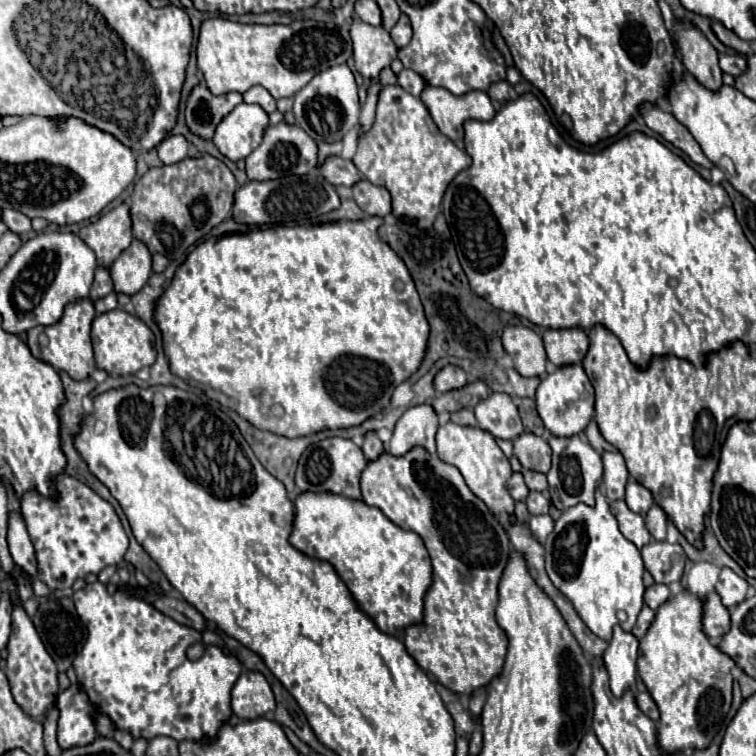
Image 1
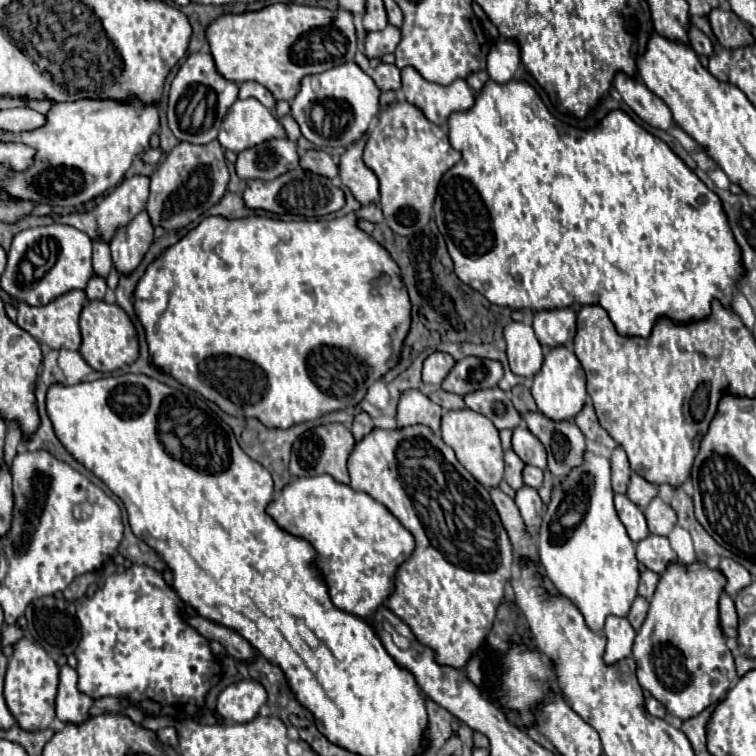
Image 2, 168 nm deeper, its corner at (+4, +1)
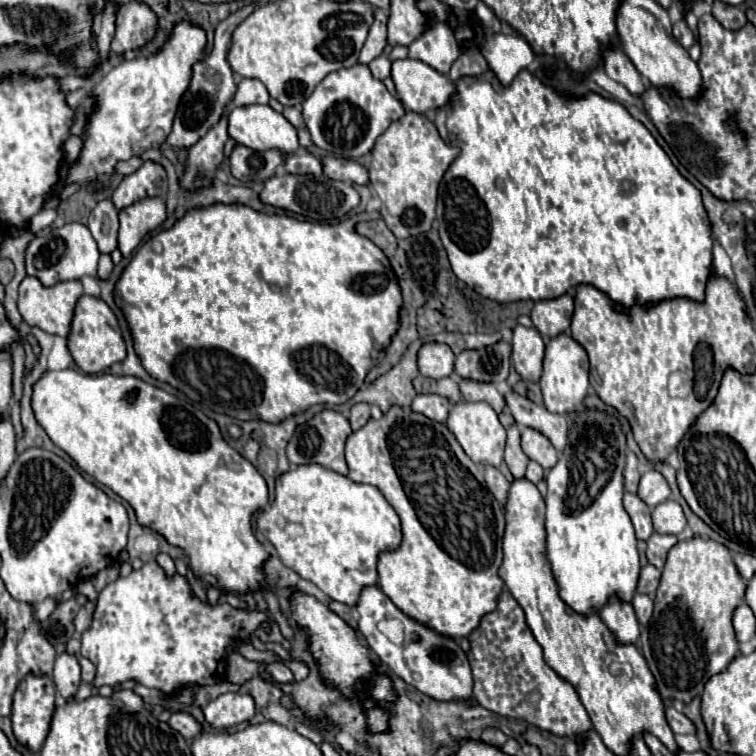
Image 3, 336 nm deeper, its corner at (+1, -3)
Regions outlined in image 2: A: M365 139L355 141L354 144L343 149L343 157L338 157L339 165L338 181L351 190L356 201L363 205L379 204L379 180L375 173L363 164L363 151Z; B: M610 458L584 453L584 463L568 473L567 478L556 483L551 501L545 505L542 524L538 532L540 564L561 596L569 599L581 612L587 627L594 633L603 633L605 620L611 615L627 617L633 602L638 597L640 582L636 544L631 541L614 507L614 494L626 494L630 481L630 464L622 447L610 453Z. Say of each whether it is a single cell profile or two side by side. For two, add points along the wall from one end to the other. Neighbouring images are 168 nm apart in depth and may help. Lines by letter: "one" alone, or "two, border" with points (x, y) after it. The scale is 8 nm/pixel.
A: one
B: two, border (609, 458), (610, 483), (614, 493)

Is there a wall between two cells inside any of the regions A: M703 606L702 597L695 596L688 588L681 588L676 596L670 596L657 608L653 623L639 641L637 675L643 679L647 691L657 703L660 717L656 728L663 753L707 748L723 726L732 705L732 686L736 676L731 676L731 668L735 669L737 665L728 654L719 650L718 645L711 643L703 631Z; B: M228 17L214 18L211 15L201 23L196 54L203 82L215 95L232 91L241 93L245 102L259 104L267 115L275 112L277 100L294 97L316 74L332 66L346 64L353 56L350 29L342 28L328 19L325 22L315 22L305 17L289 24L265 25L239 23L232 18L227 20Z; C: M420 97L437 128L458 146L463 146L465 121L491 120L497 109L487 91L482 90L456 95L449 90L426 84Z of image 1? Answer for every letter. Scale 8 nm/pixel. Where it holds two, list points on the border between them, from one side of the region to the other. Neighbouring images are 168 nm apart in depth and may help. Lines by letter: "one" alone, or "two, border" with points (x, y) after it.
A: one
B: two, border (242, 95), (249, 87), (259, 84), (276, 100)
C: one

